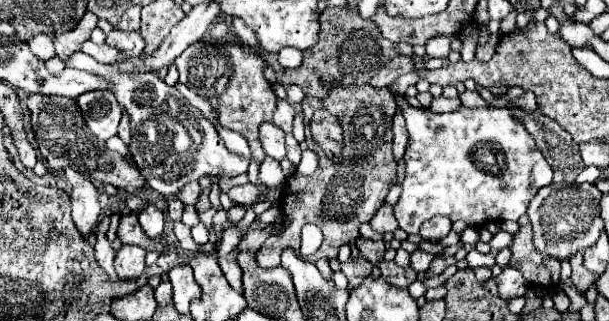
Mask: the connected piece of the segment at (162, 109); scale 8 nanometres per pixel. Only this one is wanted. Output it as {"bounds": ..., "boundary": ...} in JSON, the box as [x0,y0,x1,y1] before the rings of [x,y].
{"bounds":[64,51,250,195],"boundary":[[[80,51],[64,59],[64,65],[92,71],[112,81],[112,93],[116,95],[118,103],[130,113],[132,125],[132,141],[128,145],[130,155],[140,173],[146,177],[148,185],[156,189],[160,195],[172,195],[186,183],[198,181],[202,175],[234,177],[248,171],[250,159],[230,153],[224,141],[218,137],[212,123],[200,113],[200,109],[192,107],[186,97],[182,97],[174,87],[160,81],[158,75],[120,73],[116,63],[102,65],[94,61],[90,55]]]}

